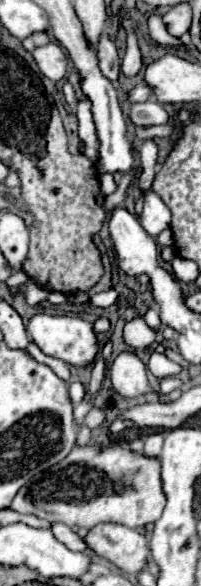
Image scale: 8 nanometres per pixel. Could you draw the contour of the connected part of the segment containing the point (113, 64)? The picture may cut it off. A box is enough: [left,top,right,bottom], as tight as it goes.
[97,34,119,82]

